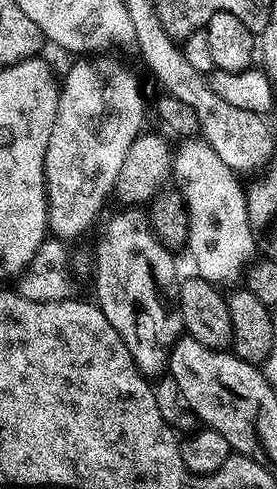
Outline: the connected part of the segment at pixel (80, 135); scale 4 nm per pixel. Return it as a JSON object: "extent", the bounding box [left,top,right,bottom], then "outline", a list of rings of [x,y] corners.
{"extent":[45,63,145,239],"outline":[[[77,63],[60,80],[57,116],[45,158],[48,230],[56,238],[77,239],[96,221],[105,198],[114,194],[123,157],[142,134],[144,123],[145,105],[135,76],[113,71],[104,79],[91,64]]]}

